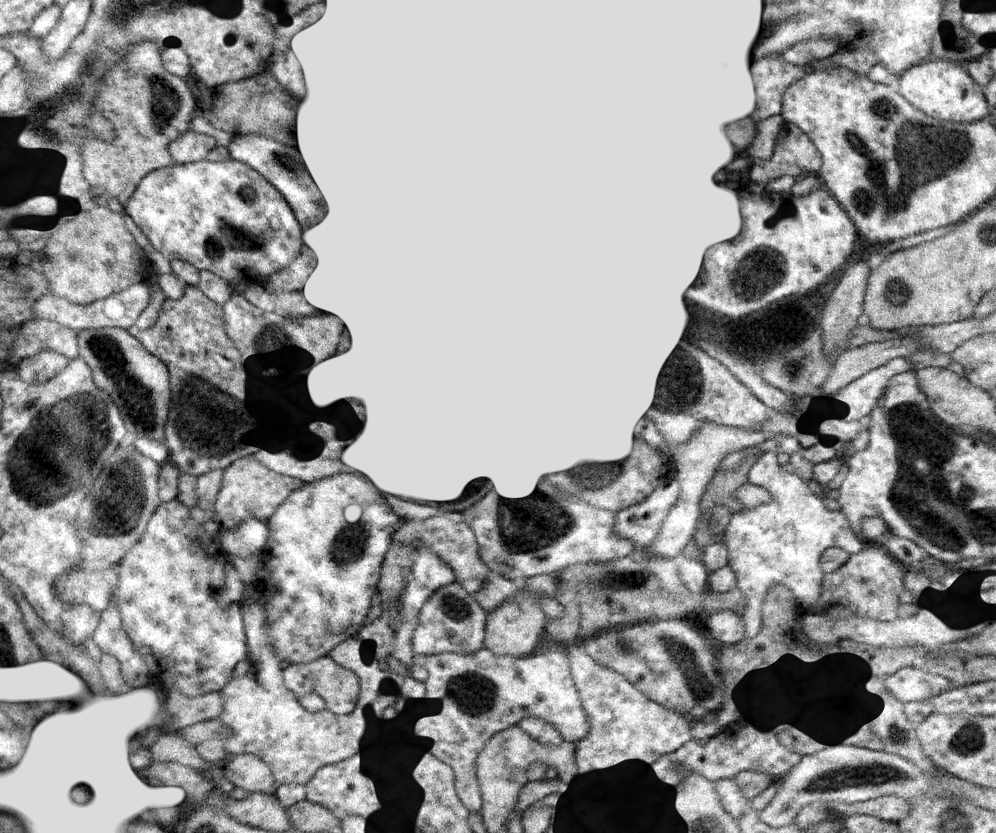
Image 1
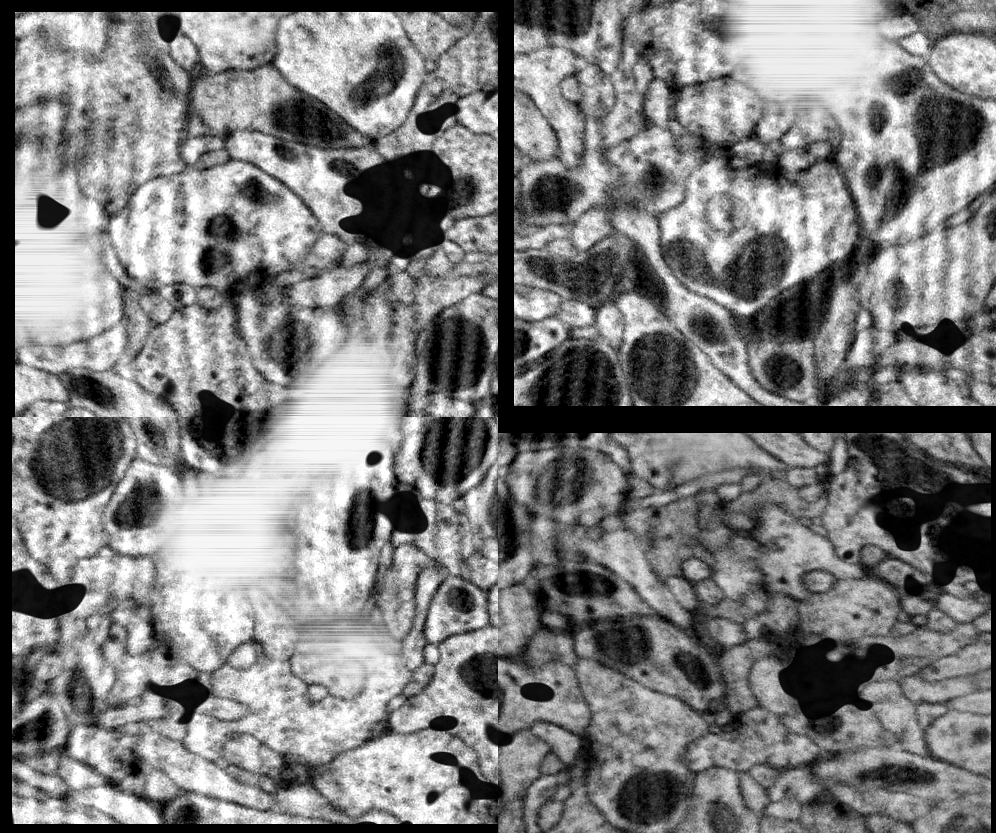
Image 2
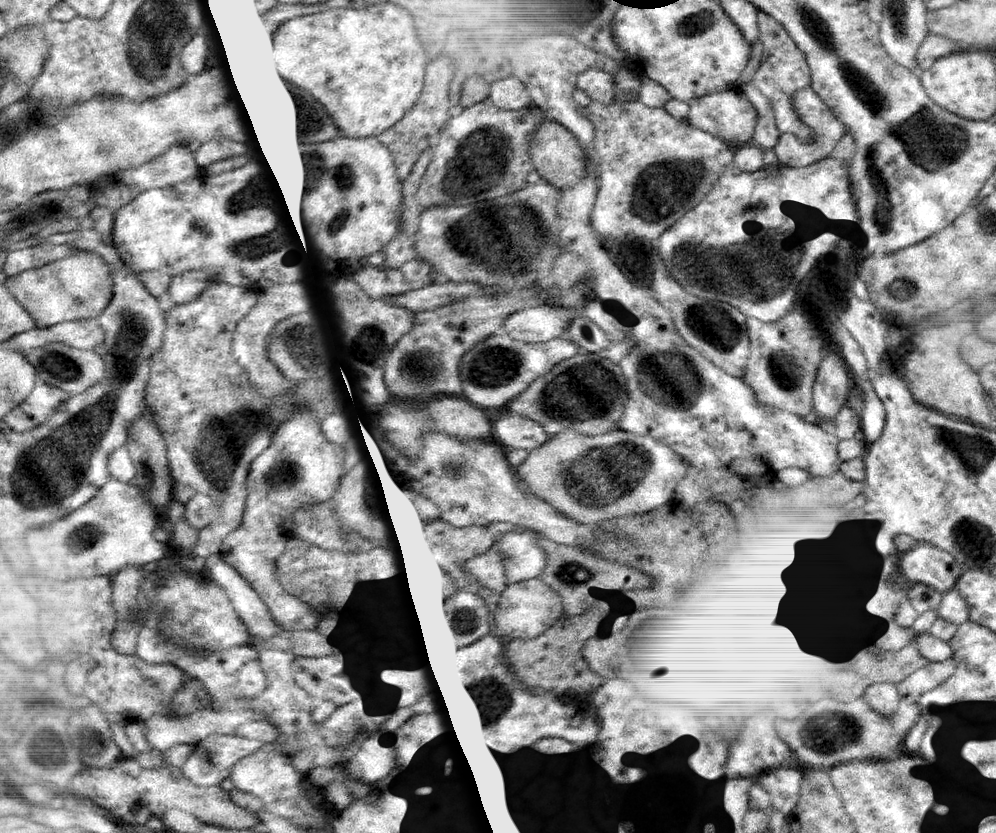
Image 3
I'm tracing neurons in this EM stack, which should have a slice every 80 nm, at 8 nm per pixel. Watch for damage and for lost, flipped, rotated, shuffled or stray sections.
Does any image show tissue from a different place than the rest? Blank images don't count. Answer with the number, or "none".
none

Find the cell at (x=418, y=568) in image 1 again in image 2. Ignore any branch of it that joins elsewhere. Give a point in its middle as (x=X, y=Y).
(x=281, y=715)

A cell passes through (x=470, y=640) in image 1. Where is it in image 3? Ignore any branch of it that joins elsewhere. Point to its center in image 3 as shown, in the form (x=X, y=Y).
(x=463, y=622)

